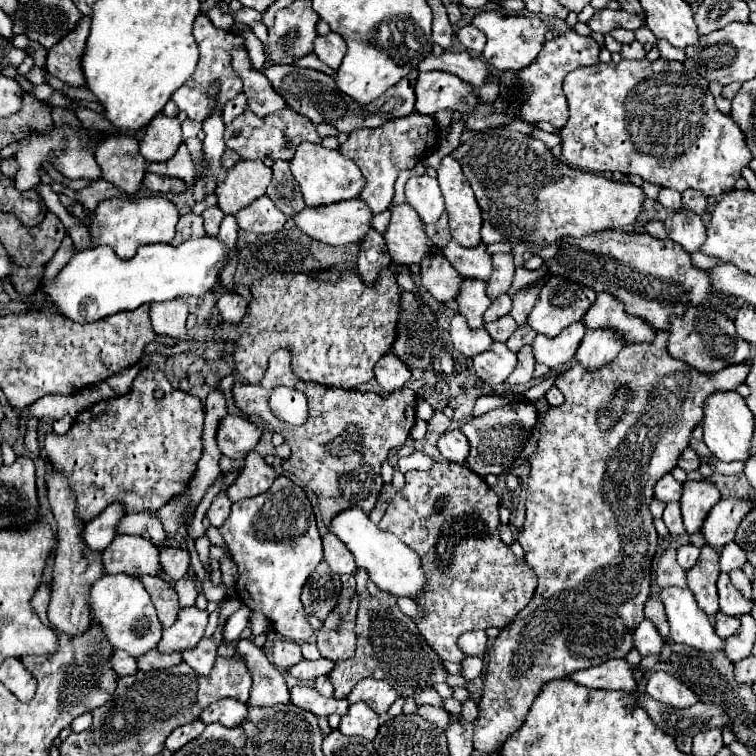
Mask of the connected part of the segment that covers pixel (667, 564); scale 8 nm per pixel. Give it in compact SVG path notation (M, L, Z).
M668 548L662 552L658 566L656 566L656 582L658 586L686 588L686 572L678 566L674 548Z

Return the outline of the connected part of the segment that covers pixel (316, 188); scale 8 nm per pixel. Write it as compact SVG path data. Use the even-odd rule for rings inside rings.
M310 142L298 146L298 152L290 160L290 172L302 190L306 206L326 206L340 200L358 198L364 186L362 174L352 160L344 158L338 150L326 150L320 144Z

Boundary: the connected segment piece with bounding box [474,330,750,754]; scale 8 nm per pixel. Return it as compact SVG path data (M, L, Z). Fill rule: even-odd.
M656 332L654 340L648 344L628 344L620 350L620 354L614 358L614 362L610 362L606 368L600 370L586 370L582 364L572 364L558 380L556 380L556 388L564 394L564 404L556 406L556 408L548 408L544 422L540 424L540 440L538 440L538 452L530 458L530 478L528 478L528 494L526 494L526 520L524 526L520 528L518 534L518 542L524 548L524 560L530 564L530 568L536 570L538 574L538 588L532 596L532 602L520 612L516 614L514 622L510 622L510 626L502 628L500 634L496 636L492 648L488 650L488 670L486 670L486 680L484 680L484 688L482 688L482 698L478 702L478 718L474 722L474 748L478 752L484 754L494 754L500 750L502 742L522 726L534 698L540 694L542 686L552 680L552 678L568 678L572 672L578 670L586 670L590 666L598 666L606 660L612 658L624 658L630 650L632 650L632 634L636 630L636 626L644 620L644 602L650 596L650 564L652 558L656 554L658 548L658 534L654 530L652 524L652 514L648 510L650 500L654 496L654 484L658 482L658 478L662 478L664 474L668 474L672 468L678 466L678 458L680 454L686 450L690 438L692 438L692 430L700 424L702 416L704 416L704 400L706 394L714 394L714 390L736 390L738 384L742 384L750 372L748 364L738 364L738 366L728 366L726 370L718 370L718 374L702 374L698 370L694 370L692 366L686 366L686 362L682 360L674 360L670 358L668 350L666 350L666 338L668 332ZM618 388L628 388L632 398L626 402L622 418L610 428L610 430L602 430L598 426L598 414L610 410L614 394Z

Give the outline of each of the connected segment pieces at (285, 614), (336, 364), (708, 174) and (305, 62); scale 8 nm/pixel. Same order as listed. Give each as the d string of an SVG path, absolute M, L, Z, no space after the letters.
M278 476L264 494L232 504L232 514L220 534L238 566L236 590L240 600L250 610L262 612L284 638L296 644L306 642L314 630L304 614L300 590L322 560L322 540L304 490L290 478Z
M336 264L326 270L300 272L300 274L280 274L272 272L262 280L256 280L250 286L252 300L248 304L246 316L242 322L218 322L214 332L214 342L232 342L234 352L232 358L236 362L236 372L246 378L250 384L258 384L266 372L268 358L272 352L286 348L292 354L292 370L304 382L316 382L332 388L356 388L374 378L374 364L390 352L398 330L398 312L402 288L396 282L396 272L400 266L392 264L382 268L382 274L374 282L374 286L364 286L358 268L352 264Z
M668 60L600 62L566 74L564 94L570 104L570 118L560 132L564 160L586 172L636 174L646 182L678 192L694 188L708 198L728 194L734 190L742 168L752 160L742 130L732 116L716 108L706 78L698 74L672 74L672 70L662 70L662 64L668 64Z
M312 52L312 54L308 54L308 56L304 56L304 58L300 58L296 64L298 64L298 66L302 66L302 68L314 68L314 70L318 70L318 72L324 72L324 74L332 76L332 78L336 76L336 70L332 70L332 68L330 68L330 66L326 66L326 64L322 64L314 52Z

